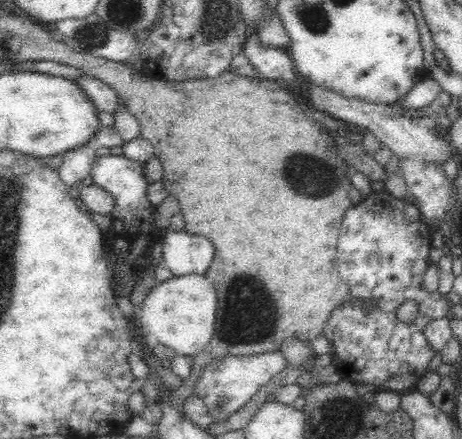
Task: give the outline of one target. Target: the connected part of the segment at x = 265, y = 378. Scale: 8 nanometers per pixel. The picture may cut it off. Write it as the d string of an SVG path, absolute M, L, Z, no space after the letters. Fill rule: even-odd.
M280 350L252 356L222 356L208 364L206 370L198 376L194 394L204 401L206 409L210 409L220 422L242 408L262 386L280 376L286 367L288 361Z

